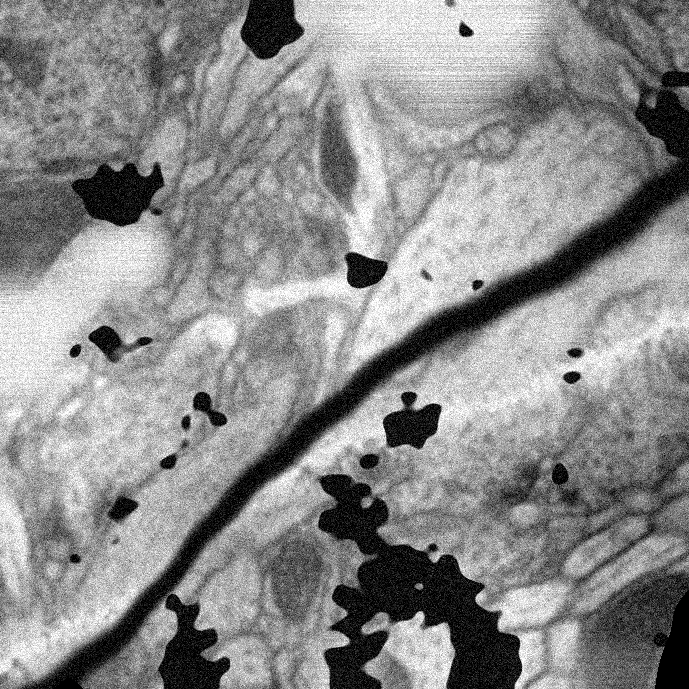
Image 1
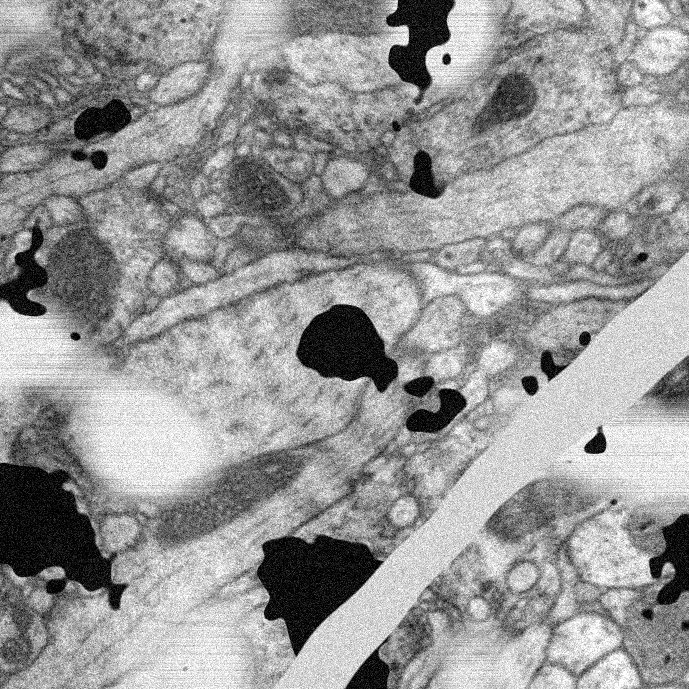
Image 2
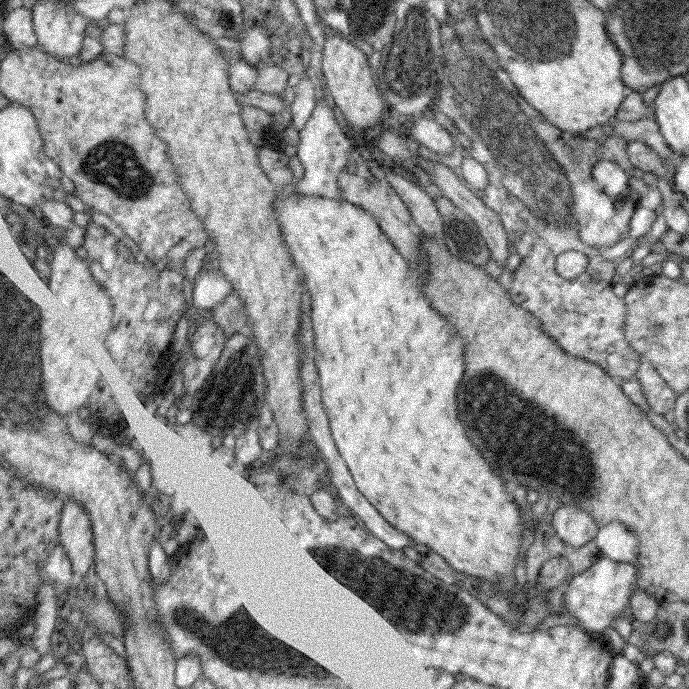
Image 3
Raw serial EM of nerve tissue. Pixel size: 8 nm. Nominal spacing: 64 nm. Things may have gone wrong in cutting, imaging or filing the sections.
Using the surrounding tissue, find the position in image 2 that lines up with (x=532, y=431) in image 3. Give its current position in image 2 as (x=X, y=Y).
(x=216, y=509)

